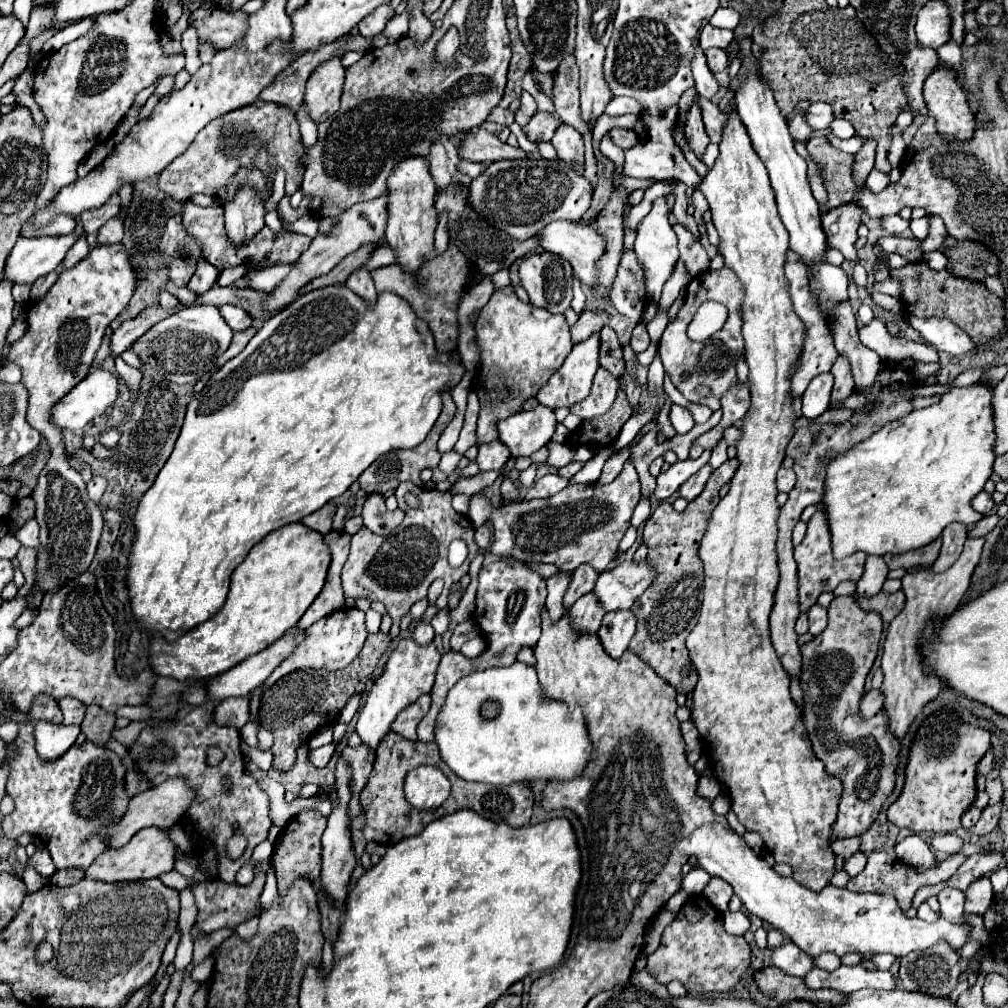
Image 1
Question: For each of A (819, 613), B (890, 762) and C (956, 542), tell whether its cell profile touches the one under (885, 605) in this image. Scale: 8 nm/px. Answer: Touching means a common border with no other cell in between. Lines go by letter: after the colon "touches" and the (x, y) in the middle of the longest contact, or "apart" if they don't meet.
A: apart
B: touches (868, 611)
C: apart

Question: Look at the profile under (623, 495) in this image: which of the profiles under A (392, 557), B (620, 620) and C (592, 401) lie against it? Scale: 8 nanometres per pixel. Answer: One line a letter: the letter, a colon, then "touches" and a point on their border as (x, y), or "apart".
A: touches (470, 521)
B: apart
C: apart

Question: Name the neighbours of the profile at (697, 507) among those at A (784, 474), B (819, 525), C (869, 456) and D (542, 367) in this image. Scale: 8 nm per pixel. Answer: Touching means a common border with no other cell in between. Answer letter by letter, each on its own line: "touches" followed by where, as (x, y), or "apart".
A: apart
B: apart
C: apart
D: apart

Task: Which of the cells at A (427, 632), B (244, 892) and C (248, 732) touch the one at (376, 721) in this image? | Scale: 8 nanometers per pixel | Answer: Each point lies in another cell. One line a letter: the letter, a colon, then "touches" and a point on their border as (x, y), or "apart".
A: touches (420, 643)
B: apart
C: apart

